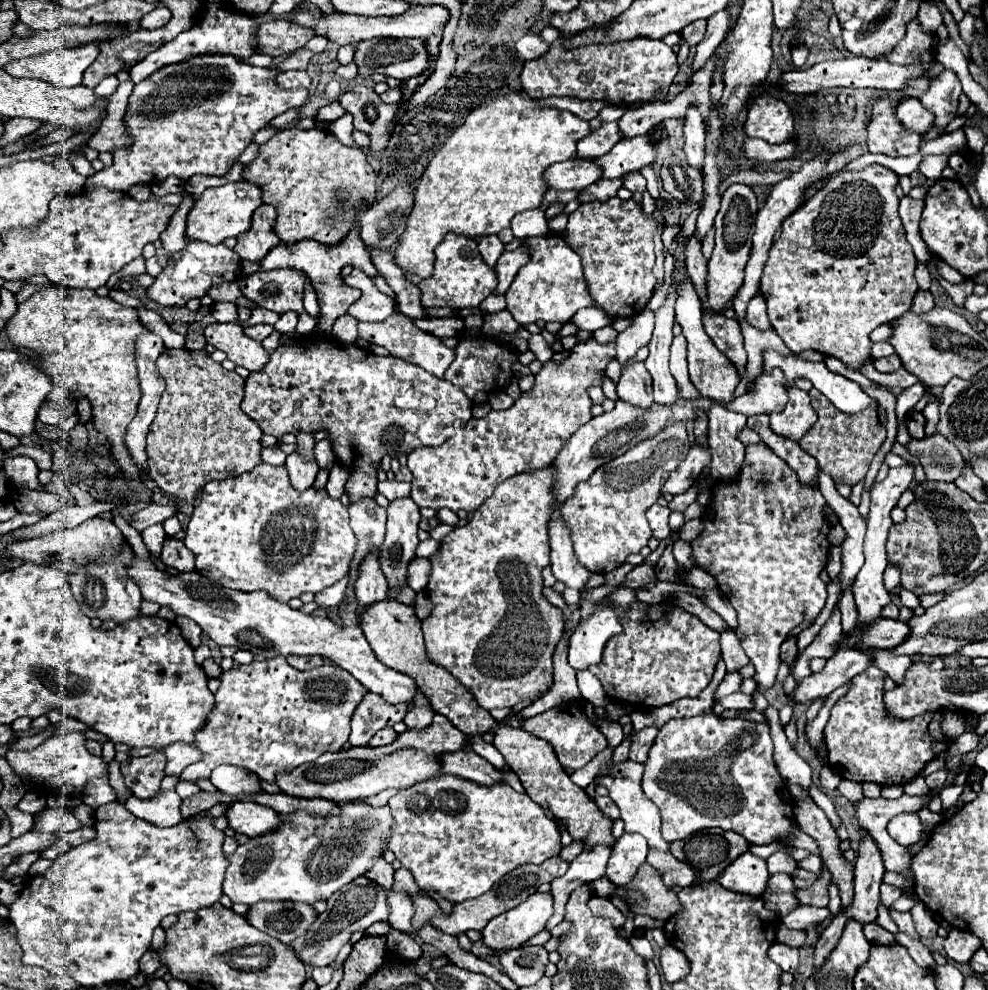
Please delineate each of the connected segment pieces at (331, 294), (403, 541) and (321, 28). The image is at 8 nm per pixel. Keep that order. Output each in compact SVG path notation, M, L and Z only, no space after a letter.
M354 226L352 232L338 244L338 246L322 246L314 240L302 240L302 242L296 242L292 246L286 246L286 244L279 244L274 247L260 261L260 268L262 271L269 271L273 269L288 268L300 268L308 274L308 278L312 280L314 284L314 290L316 290L316 296L318 296L318 302L320 302L320 322L316 324L316 332L320 334L330 334L332 330L332 324L338 316L346 314L348 308L361 296L361 291L356 288L351 288L344 284L344 280L340 278L340 270L344 266L354 266L358 270L362 270L364 274L368 274L370 278L376 276L376 268L370 260L370 254L366 252L366 246L364 242L360 240L358 236L358 228Z
M398 498L390 502L388 506L388 530L386 530L386 540L380 550L380 568L388 580L388 590L390 594L400 594L402 588L408 584L408 566L414 560L414 552L418 546L418 522L420 522L420 508L414 504L412 498Z
M412 6L408 12L400 14L400 16L382 16L382 18L364 18L364 16L354 16L354 14L332 14L332 16L320 16L314 18L312 14L306 12L292 12L290 20L306 26L306 28L314 28L318 36L328 36L330 40L338 42L338 44L352 44L358 40L366 40L366 38L426 38L432 36L434 32L442 32L442 28L446 26L450 18L448 8L444 6Z

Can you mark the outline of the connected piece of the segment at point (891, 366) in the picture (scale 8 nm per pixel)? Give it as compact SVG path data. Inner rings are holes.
M892 354L888 358L878 358L874 360L874 368L878 372L896 372L898 368L902 368L902 360L898 358L898 354Z

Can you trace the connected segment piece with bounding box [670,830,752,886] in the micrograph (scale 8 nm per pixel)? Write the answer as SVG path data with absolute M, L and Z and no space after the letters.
M696 832L694 836L688 836L684 840L672 842L670 852L682 860L688 862L700 880L696 880L692 886L698 886L702 882L716 882L718 876L744 852L750 850L750 842L744 836L738 836L736 832L722 832L722 834L710 834L710 832Z

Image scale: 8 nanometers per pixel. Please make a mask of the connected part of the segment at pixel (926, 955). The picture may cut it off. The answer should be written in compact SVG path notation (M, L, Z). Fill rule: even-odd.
M898 932L896 942L905 946L913 960L922 968L933 970L936 963L930 950L920 941L910 938L908 935Z

